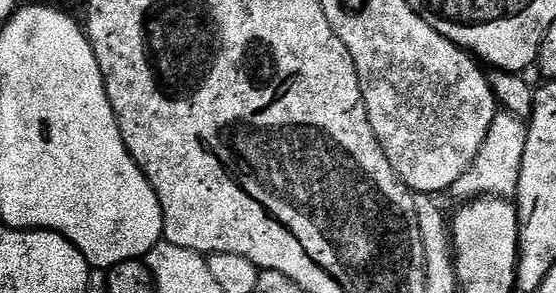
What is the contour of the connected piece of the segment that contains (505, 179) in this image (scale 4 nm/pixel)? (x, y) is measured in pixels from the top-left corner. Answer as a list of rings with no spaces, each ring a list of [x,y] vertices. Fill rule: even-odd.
[[[499,111],[492,119],[492,127],[488,129],[488,139],[484,139],[468,171],[464,171],[464,175],[460,175],[460,179],[456,179],[456,183],[448,190],[449,196],[459,197],[462,203],[484,197],[513,198],[520,183],[520,163],[524,163],[526,126],[523,118]]]

